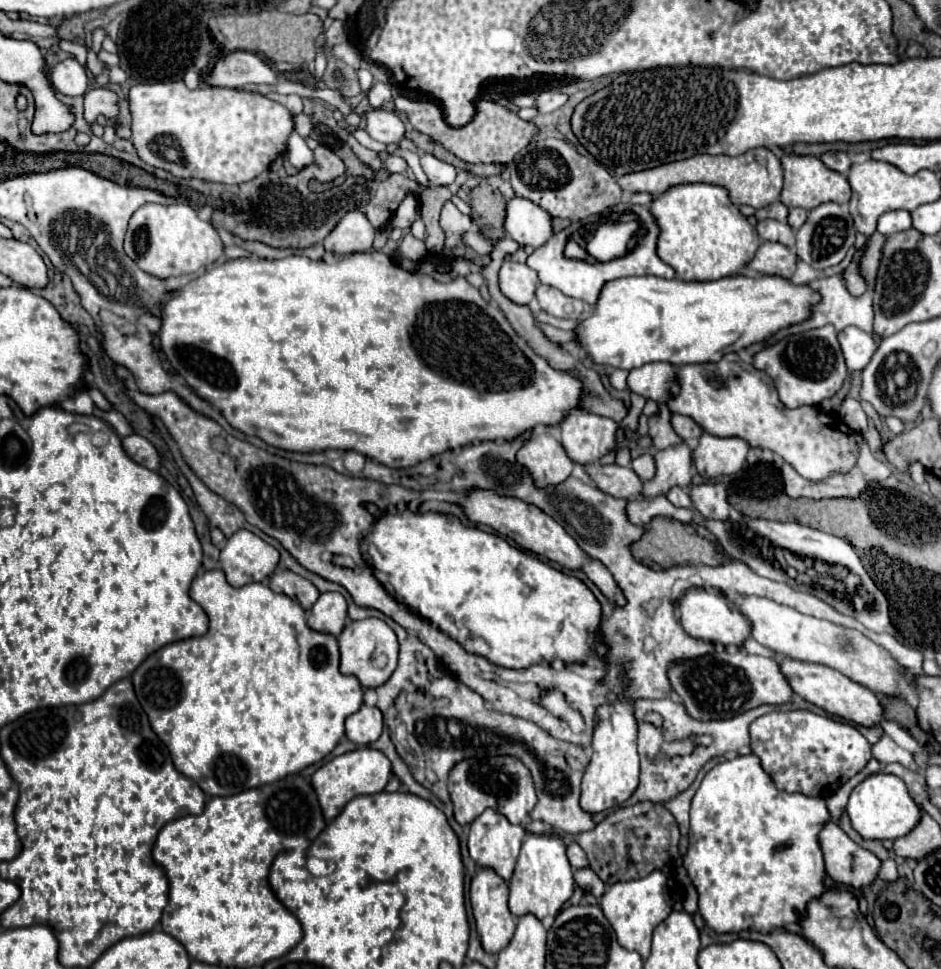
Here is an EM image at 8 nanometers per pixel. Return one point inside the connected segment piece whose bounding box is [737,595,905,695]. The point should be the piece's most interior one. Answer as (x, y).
(780, 628)

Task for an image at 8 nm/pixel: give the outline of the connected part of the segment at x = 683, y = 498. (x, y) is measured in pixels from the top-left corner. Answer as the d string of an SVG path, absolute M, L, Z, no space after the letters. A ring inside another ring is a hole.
M671 487L667 493L667 499L679 507L691 507L691 499L683 487Z

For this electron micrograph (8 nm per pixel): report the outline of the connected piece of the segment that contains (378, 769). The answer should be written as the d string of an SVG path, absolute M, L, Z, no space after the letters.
M365 747L365 749L343 753L331 761L327 761L321 769L315 771L311 783L315 785L315 791L319 793L319 803L323 805L323 815L327 817L327 821L333 821L353 797L383 791L389 777L391 777L391 761L381 751Z

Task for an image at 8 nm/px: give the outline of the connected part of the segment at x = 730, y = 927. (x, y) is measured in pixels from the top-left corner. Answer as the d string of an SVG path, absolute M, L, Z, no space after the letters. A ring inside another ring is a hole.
M753 753L715 765L701 781L691 801L689 849L683 865L699 893L699 913L717 933L755 929L767 933L785 923L797 923L795 911L803 913L803 905L811 897L819 897L825 885L825 863L819 849L817 833L829 819L827 805L821 797L801 793L789 795L775 787L771 777L763 773L759 757Z

